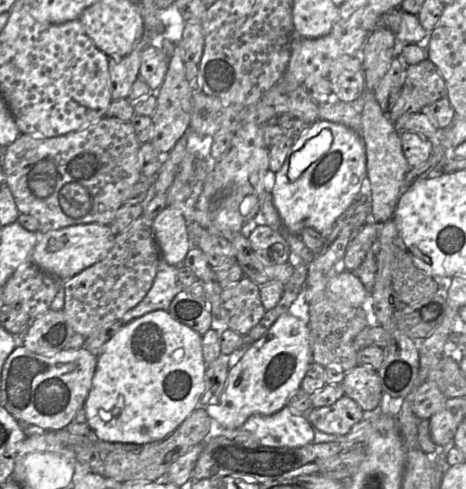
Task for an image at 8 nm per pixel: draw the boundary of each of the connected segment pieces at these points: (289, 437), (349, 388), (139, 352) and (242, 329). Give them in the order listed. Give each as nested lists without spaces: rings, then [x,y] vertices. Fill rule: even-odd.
[[[285,406],[272,415],[251,415],[245,423],[237,429],[221,428],[213,420],[212,434],[209,438],[225,436],[235,439],[240,430],[255,435],[260,446],[297,448],[313,443],[315,429],[306,415],[299,414]]]
[[[357,365],[345,372],[342,381],[345,395],[354,400],[364,412],[376,409],[382,398],[382,389],[377,372],[370,365]]]
[[[168,311],[149,312],[121,327],[98,354],[92,386],[84,402],[87,424],[101,441],[139,445],[161,441],[199,404],[205,391],[206,369],[202,336],[173,319]]]
[[[248,277],[224,288],[218,319],[213,317],[212,328],[216,331],[231,329],[245,336],[265,315],[260,298],[260,286]]]

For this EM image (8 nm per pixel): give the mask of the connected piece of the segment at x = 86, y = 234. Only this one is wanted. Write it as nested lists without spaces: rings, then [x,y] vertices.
[[[98,223],[73,225],[51,230],[39,235],[39,240],[31,254],[31,262],[42,271],[65,281],[103,260],[112,248],[114,238],[109,225]]]

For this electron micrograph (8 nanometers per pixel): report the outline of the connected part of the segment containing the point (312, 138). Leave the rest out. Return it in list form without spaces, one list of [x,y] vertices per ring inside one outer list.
[[[318,119],[295,140],[282,168],[275,174],[271,191],[273,204],[287,230],[300,235],[304,228],[313,228],[326,238],[338,218],[351,206],[367,177],[365,145],[361,136],[345,125]]]

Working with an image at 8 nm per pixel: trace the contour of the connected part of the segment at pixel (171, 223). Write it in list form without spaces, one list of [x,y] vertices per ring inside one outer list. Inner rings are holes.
[[[167,206],[154,220],[153,233],[161,259],[179,267],[192,248],[187,223],[179,207]]]

